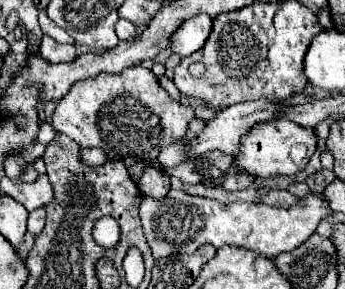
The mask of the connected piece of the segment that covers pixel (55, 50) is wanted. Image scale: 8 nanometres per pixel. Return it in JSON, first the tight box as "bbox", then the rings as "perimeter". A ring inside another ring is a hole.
{"bbox":[39,36,77,64],"perimeter":[[[43,36],[41,38],[41,48],[39,54],[51,62],[51,64],[59,64],[59,62],[73,62],[77,52],[73,44],[59,44],[55,42],[51,36]]]}

